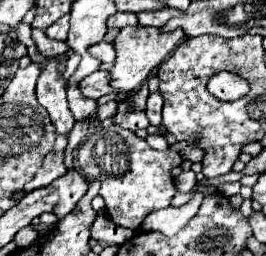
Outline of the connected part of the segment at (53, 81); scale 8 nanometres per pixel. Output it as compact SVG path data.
M20 22L16 26L16 32L18 32L18 42L28 48L30 60L42 68L42 76L38 78L38 86L36 86L38 102L48 110L52 124L56 126L56 132L70 132L74 126L74 118L72 118L72 112L68 108L66 82L64 82L62 72L60 72L62 60L48 62L48 58L44 58L38 52L38 48L32 40L32 34L30 34L32 32L30 24Z

